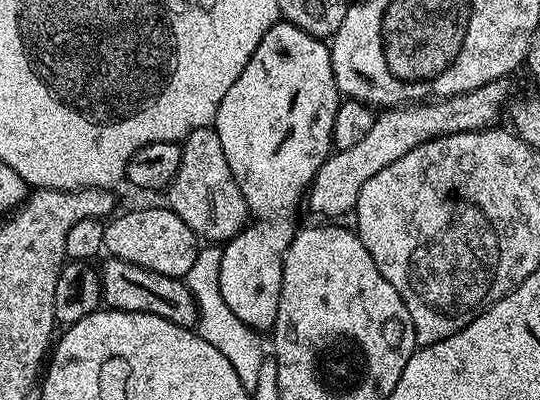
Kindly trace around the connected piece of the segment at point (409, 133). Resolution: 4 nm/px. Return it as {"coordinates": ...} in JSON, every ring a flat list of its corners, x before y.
{"coordinates":[[493,80,471,92,456,94,439,99,437,102,407,104,397,108,379,111,372,122,372,130,356,142,348,150,331,151,330,156,316,170,316,178,310,183,308,208,319,212,322,218,338,218,345,212,353,213,358,206,360,190,364,190,364,182,372,178,372,174,380,174,384,166,392,166,408,154,408,150,416,150,424,142,435,136,451,136,461,132,481,132,484,128,497,125,498,115,503,115,507,107,509,83,506,80]]}

